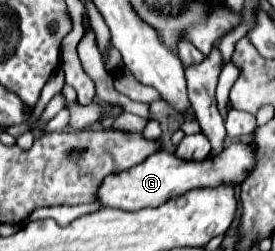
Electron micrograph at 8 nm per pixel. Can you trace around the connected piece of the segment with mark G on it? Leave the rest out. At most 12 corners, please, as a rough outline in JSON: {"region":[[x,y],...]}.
{"region":[[251,144],[185,162],[155,152],[109,174],[97,202],[155,208],[193,188],[241,184]]}

